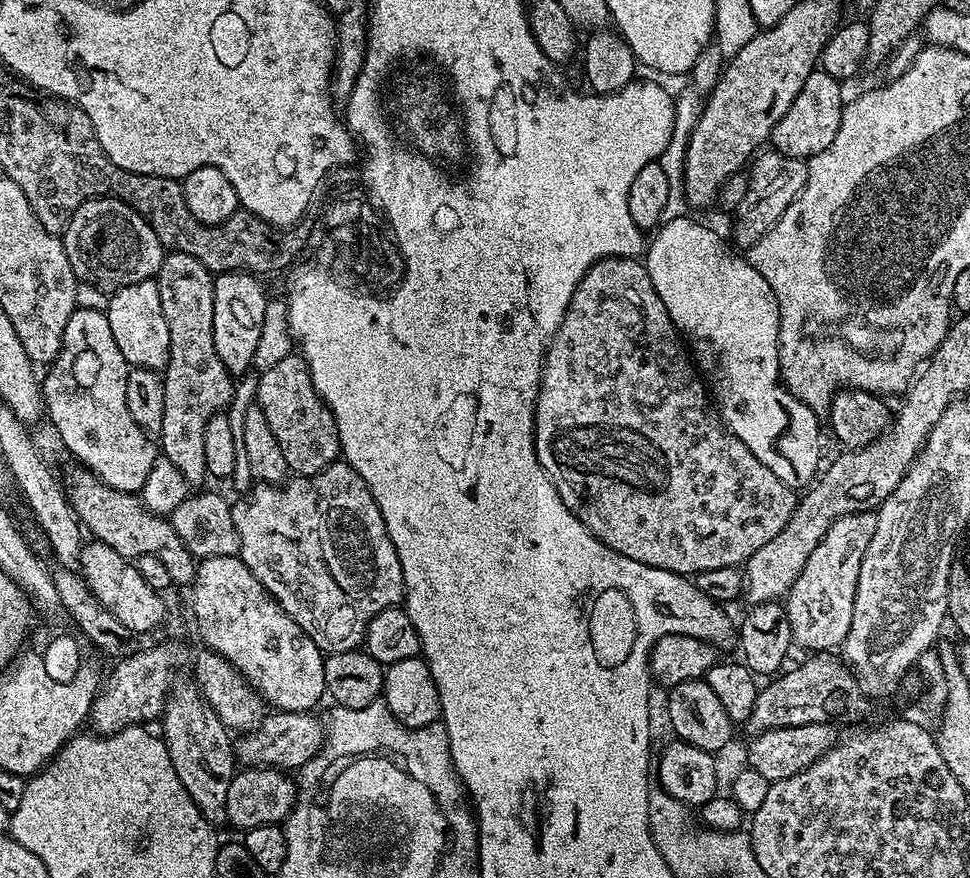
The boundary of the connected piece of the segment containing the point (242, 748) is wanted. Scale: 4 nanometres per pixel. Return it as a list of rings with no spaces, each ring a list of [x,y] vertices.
[[[272,710],[265,715],[264,719],[256,725],[254,730],[249,730],[239,737],[238,743],[235,745],[234,751],[236,759],[241,765],[250,768],[274,768],[277,770],[299,770],[303,768],[306,762],[310,762],[310,758],[320,753],[320,747],[324,744],[326,735],[325,725],[312,712],[282,712]]]

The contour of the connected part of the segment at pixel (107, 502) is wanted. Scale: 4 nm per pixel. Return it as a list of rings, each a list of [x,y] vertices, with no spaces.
[[[76,466],[68,477],[63,477],[62,484],[77,520],[87,531],[89,528],[93,532],[91,535],[95,539],[110,546],[110,550],[118,550],[118,554],[133,562],[140,556],[154,554],[154,558],[161,559],[166,570],[170,570],[173,585],[188,586],[195,581],[197,557],[192,555],[186,542],[178,538],[178,530],[174,530],[171,519],[154,514],[140,501],[139,495],[112,489],[83,466]]]

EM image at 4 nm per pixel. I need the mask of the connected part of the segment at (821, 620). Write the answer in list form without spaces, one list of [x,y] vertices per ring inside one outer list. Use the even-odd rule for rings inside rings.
[[[875,511],[839,516],[830,530],[826,530],[822,542],[814,546],[814,554],[806,558],[802,574],[798,574],[794,586],[789,590],[786,609],[792,638],[797,645],[809,648],[809,653],[839,649],[846,634],[850,634],[858,574],[866,546],[870,546],[870,538],[874,538],[874,526],[878,526]]]

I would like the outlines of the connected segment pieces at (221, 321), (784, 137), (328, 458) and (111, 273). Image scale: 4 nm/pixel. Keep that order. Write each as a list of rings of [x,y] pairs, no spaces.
[[[221,272],[212,281],[214,286],[214,350],[222,358],[222,366],[234,378],[240,378],[247,369],[251,369],[258,338],[262,333],[269,297],[264,296],[264,288],[251,272]]]
[[[814,71],[810,78],[798,90],[798,98],[782,114],[782,118],[774,126],[770,137],[770,144],[775,151],[786,154],[790,158],[808,160],[811,157],[822,154],[834,137],[838,134],[838,122],[842,122],[842,110],[846,103],[846,95],[842,89],[841,81],[830,78],[830,74],[822,71]]]
[[[291,354],[259,373],[255,403],[266,414],[282,454],[286,454],[289,469],[297,476],[313,476],[327,468],[341,455],[338,426],[334,414],[325,406],[324,399],[314,390],[310,370],[303,356]]]
[[[97,196],[78,206],[63,230],[62,239],[66,258],[70,258],[77,277],[87,277],[96,287],[105,290],[153,279],[166,255],[156,231],[133,208],[109,196]]]

